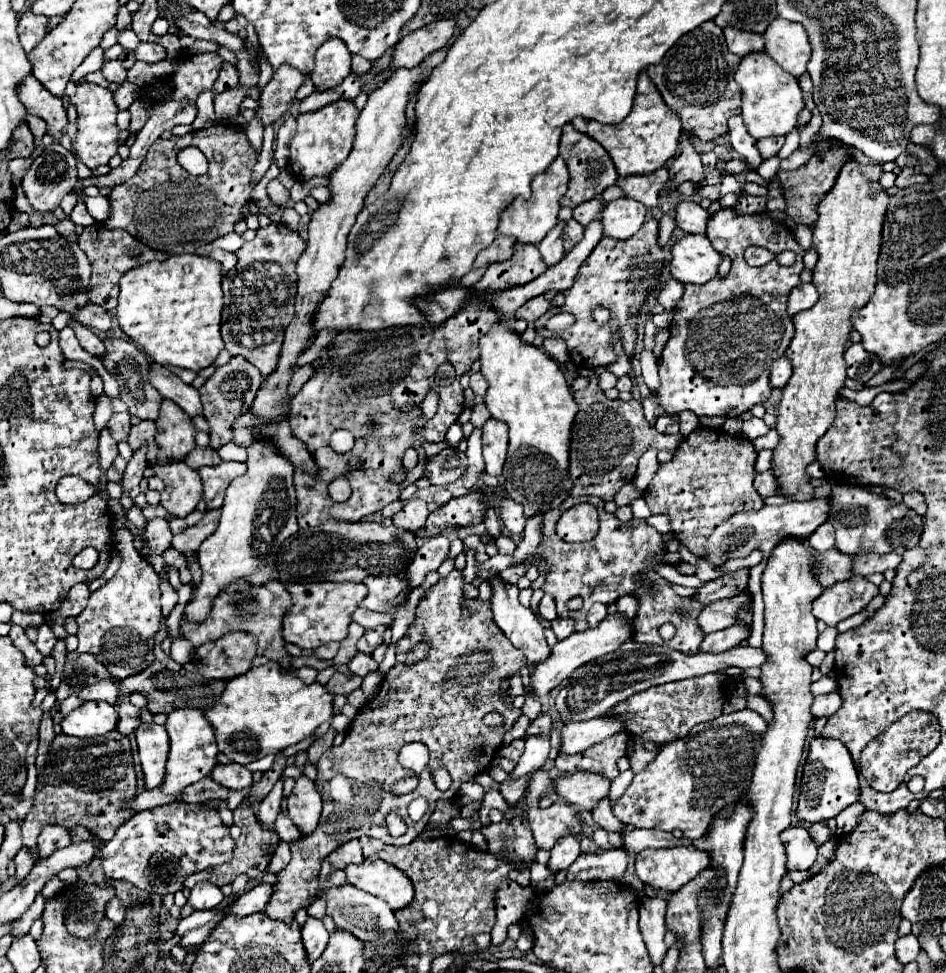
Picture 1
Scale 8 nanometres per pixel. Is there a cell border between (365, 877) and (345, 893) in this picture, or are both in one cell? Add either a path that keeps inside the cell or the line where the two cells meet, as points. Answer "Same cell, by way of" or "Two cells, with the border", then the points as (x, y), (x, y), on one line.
Two cells, with the border (344, 870), (349, 882), (353, 886), (377, 898), (382, 898), (391, 907), (391, 910), (394, 911)

